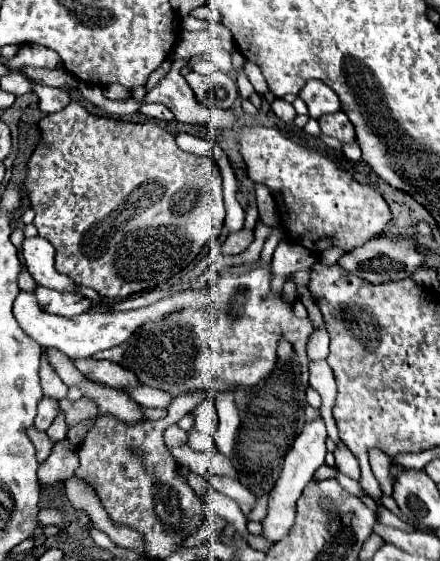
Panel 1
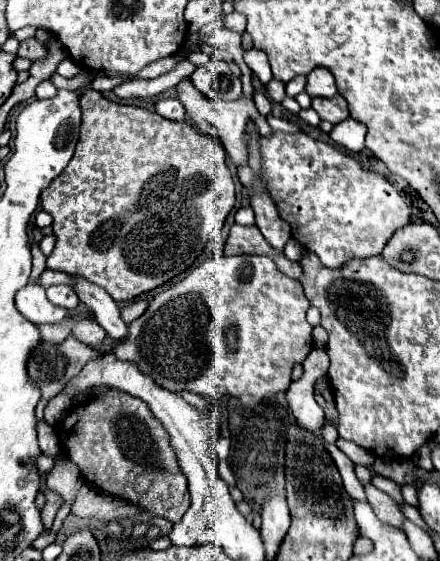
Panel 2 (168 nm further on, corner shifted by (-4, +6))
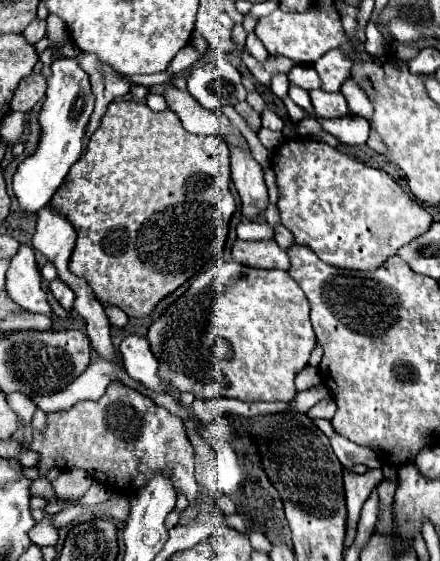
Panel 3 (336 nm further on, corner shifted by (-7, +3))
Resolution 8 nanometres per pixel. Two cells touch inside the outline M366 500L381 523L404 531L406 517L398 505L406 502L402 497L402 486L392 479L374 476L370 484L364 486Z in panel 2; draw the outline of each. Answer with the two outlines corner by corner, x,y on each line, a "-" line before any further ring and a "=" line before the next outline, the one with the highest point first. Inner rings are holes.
376,475
372,478
370,484
383,491
383,493
386,493
386,495
389,495
389,497
392,497
396,504
404,505
406,502
402,497
402,486
392,481
392,479
386,479
385,477
=
372,484
364,486
364,493
371,509
373,509
381,523
404,531
406,517
392,497
389,497

